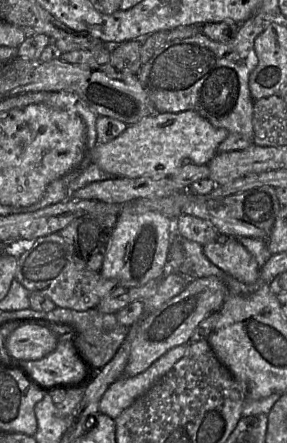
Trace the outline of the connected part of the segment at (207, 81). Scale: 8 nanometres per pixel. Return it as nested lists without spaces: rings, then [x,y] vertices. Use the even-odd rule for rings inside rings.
[[[251,16],[239,24],[238,32],[229,42],[210,40],[202,32],[192,37],[167,42],[141,65],[137,77],[154,106],[155,113],[178,113],[192,110],[216,128],[228,131],[217,152],[244,150],[254,144],[253,106],[248,81],[258,58],[255,39],[264,31],[266,22]]]

